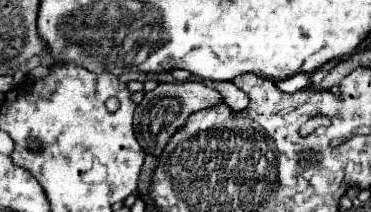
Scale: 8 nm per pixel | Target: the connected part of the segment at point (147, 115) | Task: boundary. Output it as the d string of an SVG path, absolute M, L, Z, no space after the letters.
M183 81L183 83L161 83L155 91L151 93L145 93L143 101L137 105L135 109L135 135L137 135L137 141L141 143L141 147L159 157L163 147L167 145L169 137L185 125L187 117L199 109L205 109L205 107L211 107L211 105L217 105L221 103L221 95L199 83L199 81Z

